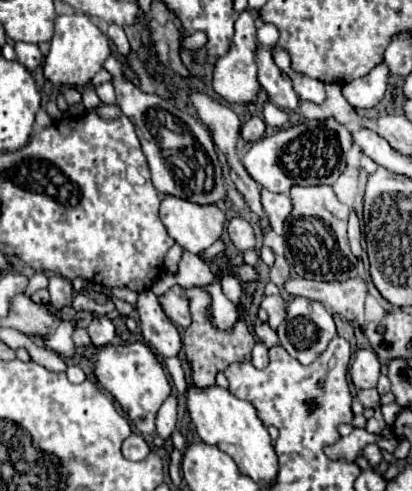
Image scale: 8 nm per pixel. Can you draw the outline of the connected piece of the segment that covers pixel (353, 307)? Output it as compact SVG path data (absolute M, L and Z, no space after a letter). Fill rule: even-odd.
M288 278L284 284L290 296L304 296L322 302L342 318L364 324L364 298L366 282L362 278L350 278L344 282L316 282L306 278Z

